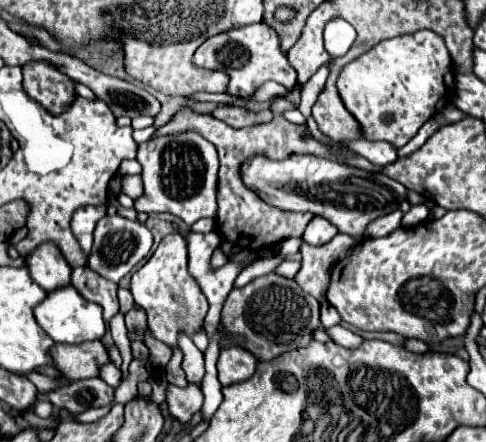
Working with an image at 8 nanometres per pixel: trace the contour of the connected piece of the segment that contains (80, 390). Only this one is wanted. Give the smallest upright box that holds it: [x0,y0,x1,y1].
[47,378,113,414]

